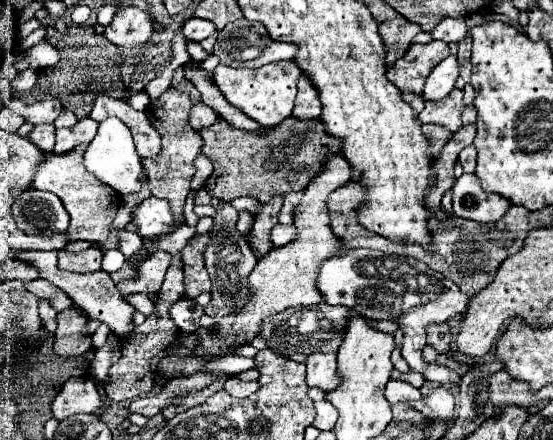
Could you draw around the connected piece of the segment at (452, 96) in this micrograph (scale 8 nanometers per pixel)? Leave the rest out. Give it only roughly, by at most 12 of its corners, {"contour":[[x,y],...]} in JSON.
{"contour":[[462,90],[426,102],[424,124],[436,122],[456,132],[462,126]]}

